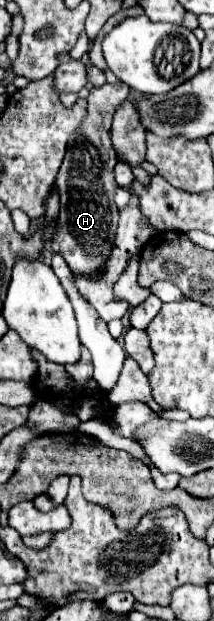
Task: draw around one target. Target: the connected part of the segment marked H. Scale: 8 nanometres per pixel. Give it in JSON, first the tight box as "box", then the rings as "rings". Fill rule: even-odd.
{"box":[53,84,129,276],"rings":[[[105,84],[91,90],[87,96],[89,116],[81,124],[77,136],[73,136],[73,140],[67,144],[67,154],[57,176],[61,212],[59,230],[55,228],[53,232],[53,252],[65,258],[75,276],[101,276],[105,262],[111,258],[119,222],[119,208],[113,200],[119,184],[113,178],[117,154],[111,144],[111,122],[115,108],[127,96],[129,88],[125,84]]]}

